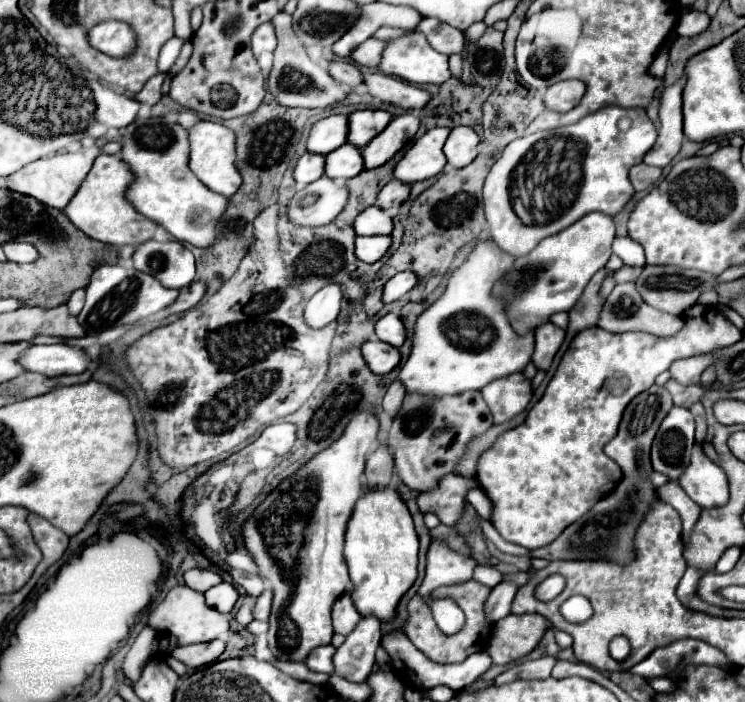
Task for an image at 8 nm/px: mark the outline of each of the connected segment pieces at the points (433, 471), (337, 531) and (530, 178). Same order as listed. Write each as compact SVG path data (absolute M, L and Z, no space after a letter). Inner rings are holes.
M469 390L455 396L423 396L407 392L403 404L393 418L389 430L389 446L395 456L395 472L415 492L435 488L435 482L453 470L459 456L463 456L467 442L483 434L493 424L491 410L479 390Z
M369 410L355 412L341 438L337 438L329 448L315 454L305 466L301 466L295 474L285 478L273 492L269 492L265 500L251 512L251 516L241 526L243 544L253 556L259 576L271 582L273 602L271 602L267 638L275 658L285 656L291 660L305 660L313 648L321 644L331 644L333 638L331 608L335 600L351 584L347 566L343 562L345 524L347 518L351 516L355 500L363 492L361 484L363 484L367 450L377 440L377 432L379 432L379 420L373 412Z
M619 106L597 110L571 126L513 140L493 164L483 186L491 240L513 256L525 256L543 238L561 232L589 212L619 214L635 194L629 182L629 168L643 162L643 156L651 150L655 140L657 130L643 108ZM515 196L529 196L527 210L533 218L531 224L525 224L515 214Z

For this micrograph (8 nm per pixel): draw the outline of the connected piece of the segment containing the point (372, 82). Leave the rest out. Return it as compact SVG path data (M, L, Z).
M381 72L365 76L365 86L371 96L377 96L381 102L393 104L403 110L421 110L433 98L427 90Z

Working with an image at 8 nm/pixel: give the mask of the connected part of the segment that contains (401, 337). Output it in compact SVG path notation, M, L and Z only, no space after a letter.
M385 314L383 318L379 318L379 322L375 324L375 334L379 340L399 348L405 342L405 328L401 324L401 318L395 314Z

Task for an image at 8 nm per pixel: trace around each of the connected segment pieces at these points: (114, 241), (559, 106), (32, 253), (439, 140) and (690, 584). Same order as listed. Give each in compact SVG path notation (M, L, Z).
M99 154L91 172L87 174L85 182L79 186L77 194L71 198L71 202L67 204L67 208L63 212L69 216L69 220L79 230L83 230L93 240L99 240L99 242L105 242L111 246L127 246L127 244L139 246L153 238L157 224L147 220L145 216L137 214L123 198L123 192L131 180L133 180L133 176L125 162L121 162L119 158L109 156L109 154Z
M563 80L547 88L545 106L555 112L569 112L575 108L585 94L585 84L581 80Z
M7 242L3 246L8 261L17 263L31 263L39 258L39 253L35 246L27 242Z
M433 128L407 148L403 158L393 168L393 178L403 184L415 184L437 176L445 168L443 144L449 136L449 128Z
M688 566L681 582L679 582L679 586L677 586L677 598L689 610L695 610L695 612L705 612L705 610L719 612L719 608L713 608L713 606L701 602L697 598L697 594L695 594L695 584L697 584L697 580L700 580L704 573L702 570L693 568L693 566Z

